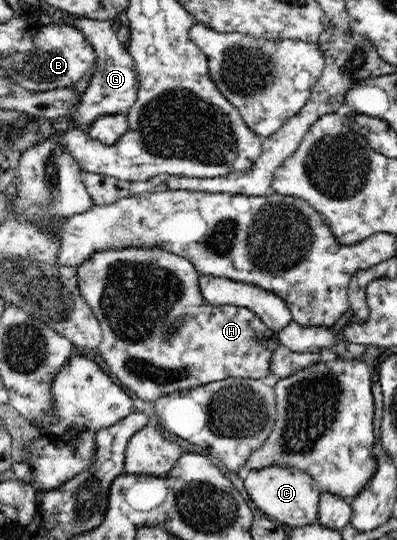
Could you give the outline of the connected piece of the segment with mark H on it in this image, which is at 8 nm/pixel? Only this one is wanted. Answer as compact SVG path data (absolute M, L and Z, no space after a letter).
M124 247L94 251L90 255L90 258L84 260L77 267L76 278L78 288L82 292L83 298L90 304L92 312L95 313L103 331L98 352L102 356L102 359L104 359L106 366L110 368L112 376L118 378L124 386L128 386L134 394L137 394L138 398L154 403L161 396L173 392L182 392L186 389L224 380L228 377L249 378L252 380L262 379L267 383L274 380L273 374L269 371L270 362L272 362L272 353L277 346L282 345L277 332L274 332L271 328L267 328L263 320L260 320L260 317L256 316L255 312L248 310L248 308L234 305L212 306L211 304L207 304L207 300L204 300L200 294L199 272L187 258L166 251L162 247Z

